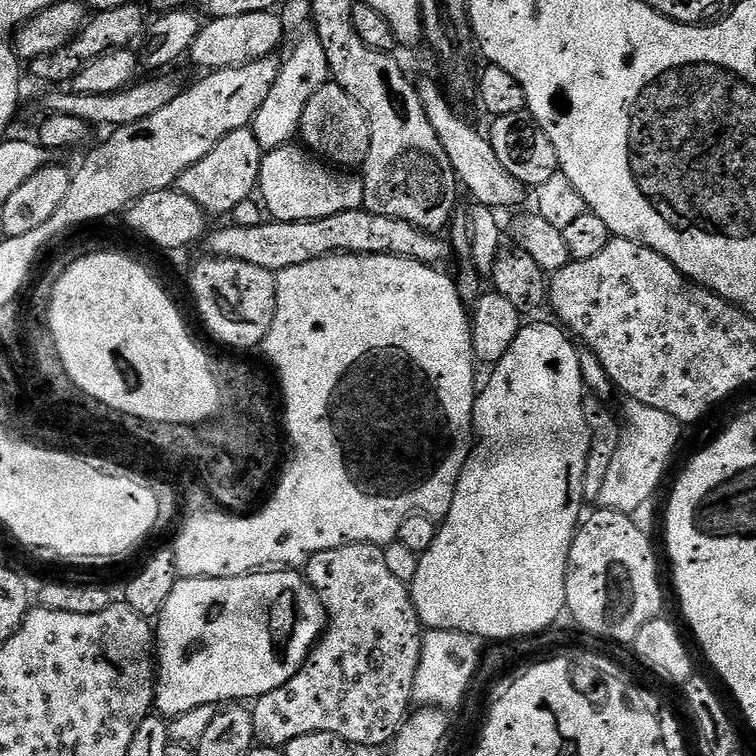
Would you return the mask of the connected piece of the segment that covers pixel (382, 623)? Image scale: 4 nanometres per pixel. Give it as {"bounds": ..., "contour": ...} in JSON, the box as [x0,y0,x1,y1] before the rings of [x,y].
{"bounds":[251,544,426,749],"contour":[[[343,544],[334,550],[322,550],[308,559],[306,579],[320,595],[324,611],[328,613],[328,627],[306,658],[302,670],[298,670],[290,682],[259,696],[251,705],[256,744],[283,749],[284,745],[294,742],[294,738],[302,738],[302,734],[338,734],[338,738],[353,746],[391,745],[414,704],[412,691],[426,635],[409,585],[394,578],[386,563],[384,548],[379,544]]]}

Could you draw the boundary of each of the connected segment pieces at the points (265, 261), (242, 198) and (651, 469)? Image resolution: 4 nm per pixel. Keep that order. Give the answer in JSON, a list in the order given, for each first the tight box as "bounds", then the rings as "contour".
[{"bounds":[206,208,453,274],"contour":[[[364,208],[342,214],[330,214],[321,220],[274,220],[258,226],[237,228],[227,226],[213,231],[206,245],[213,257],[221,260],[241,260],[250,266],[262,266],[262,270],[273,274],[290,270],[290,266],[302,266],[323,256],[351,254],[354,256],[401,256],[414,262],[444,266],[453,259],[452,245],[439,235],[424,232],[410,222],[374,214]]]},{"bounds":[178,127,265,217],"contour":[[[251,127],[234,130],[202,158],[202,162],[194,162],[179,178],[178,191],[186,194],[186,198],[194,198],[198,206],[207,212],[209,217],[227,217],[238,206],[238,202],[246,202],[257,191],[260,182],[260,167],[264,161],[265,149],[260,147],[258,138]]]},{"bounds":[598,399,682,514],"contour":[[[625,399],[624,416],[622,412],[622,427],[620,430],[621,446],[612,464],[612,472],[606,474],[606,483],[602,486],[602,494],[598,501],[600,508],[609,508],[615,512],[636,514],[636,511],[655,494],[672,464],[672,455],[680,444],[682,425],[679,420],[670,418],[670,414],[662,414],[662,410],[654,410],[654,406],[642,406],[642,402]]]}]

